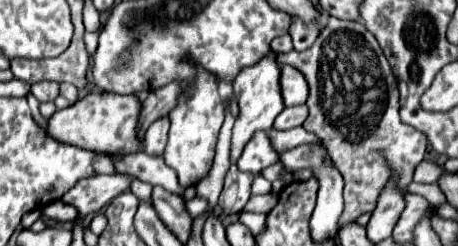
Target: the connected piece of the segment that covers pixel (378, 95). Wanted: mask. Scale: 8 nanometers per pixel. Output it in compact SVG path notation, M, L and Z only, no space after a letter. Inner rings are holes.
M329 18L327 26L321 30L319 38L311 48L305 52L291 50L287 54L277 56L279 64L291 64L309 82L309 118L303 124L305 130L313 132L317 138L321 138L331 154L333 164L343 176L345 188L343 188L343 200L345 208L343 214L339 216L339 228L345 226L347 222L353 222L357 216L365 212L373 212L377 198L387 182L387 178L397 172L399 182L405 182L405 186L413 178L415 166L423 160L425 150L427 150L427 138L423 132L415 130L409 124L403 124L399 118L399 90L397 90L397 80L391 72L391 66L387 58L383 56L375 36L361 24L361 22L347 22L339 18Z

